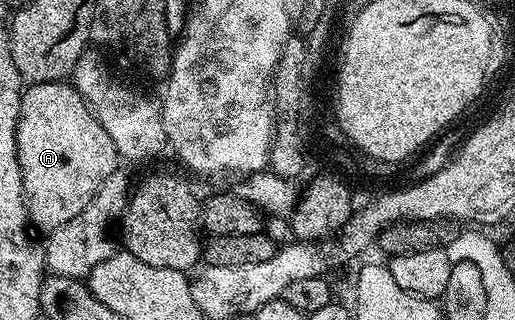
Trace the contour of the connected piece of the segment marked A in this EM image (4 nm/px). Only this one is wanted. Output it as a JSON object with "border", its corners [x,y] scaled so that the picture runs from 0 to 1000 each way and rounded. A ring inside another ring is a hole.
{"border":[[[136,253],[60,259],[45,281],[31,466],[58,691],[82,728],[132,703],[186,616],[194,578],[233,522],[217,428],[202,416],[202,391],[194,391]]]}

